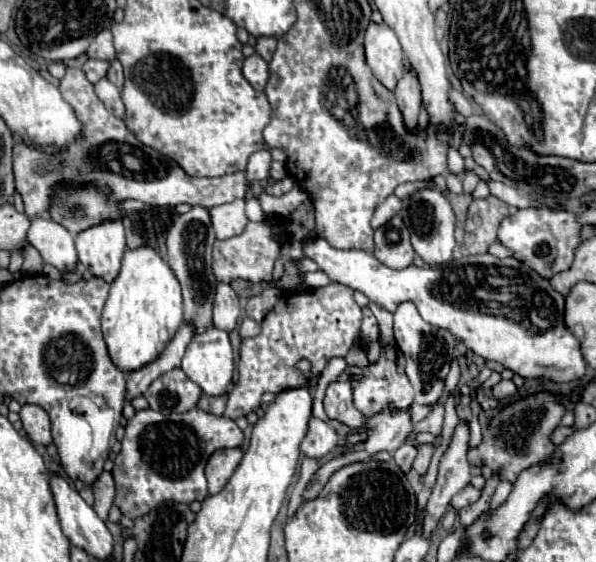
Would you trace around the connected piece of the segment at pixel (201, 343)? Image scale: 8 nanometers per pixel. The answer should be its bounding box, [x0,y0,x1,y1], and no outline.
[182,326,234,396]

